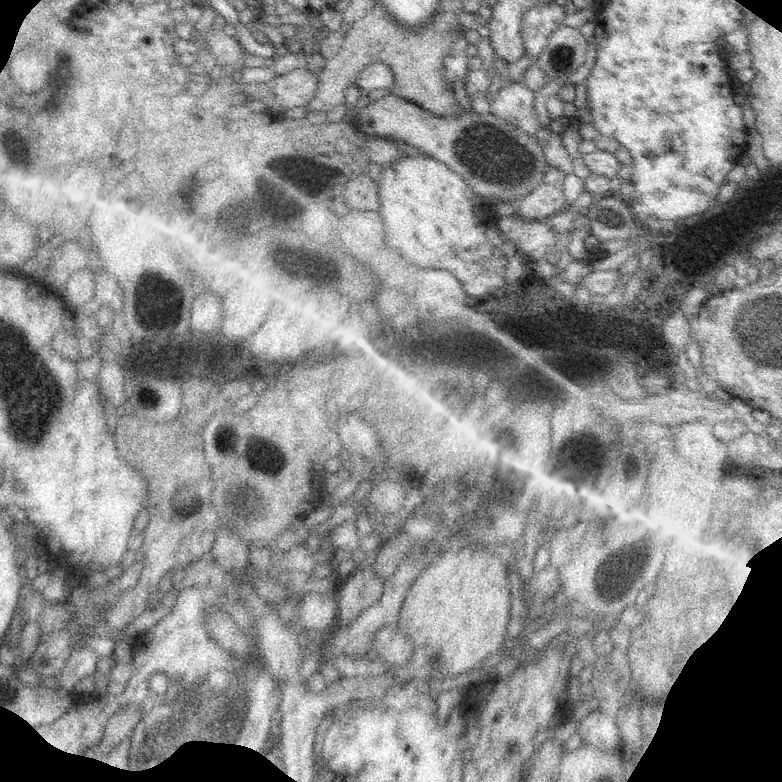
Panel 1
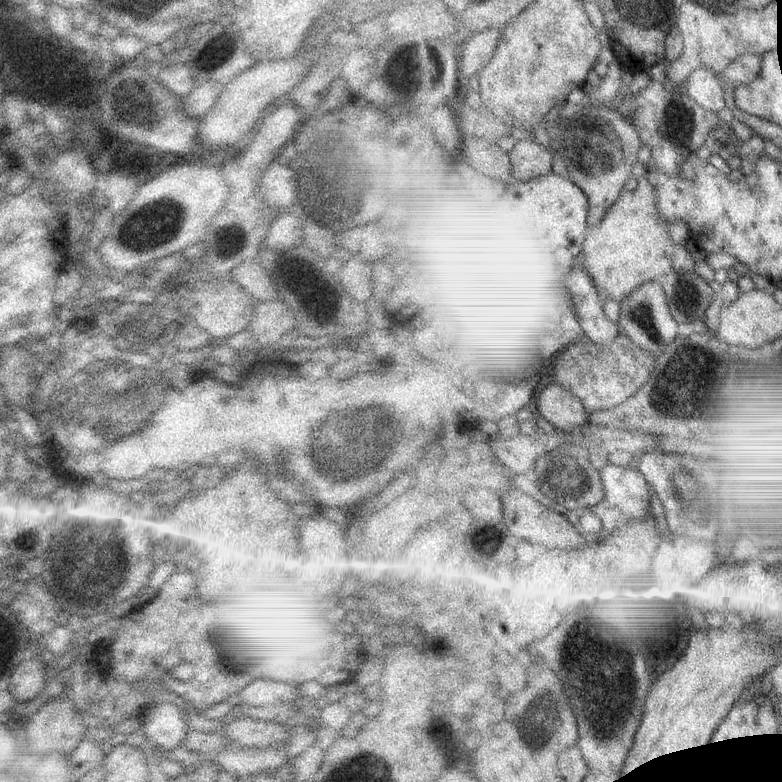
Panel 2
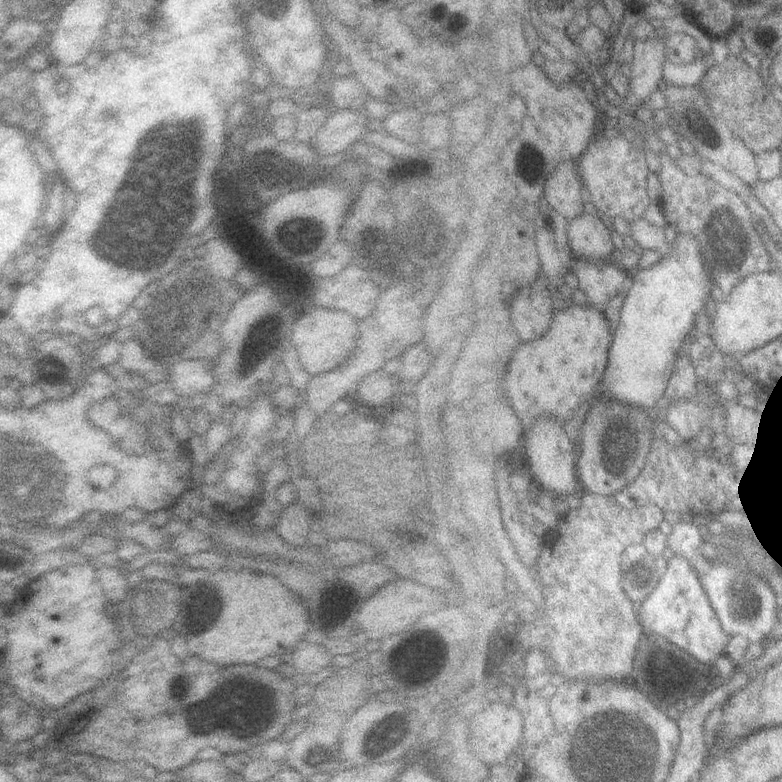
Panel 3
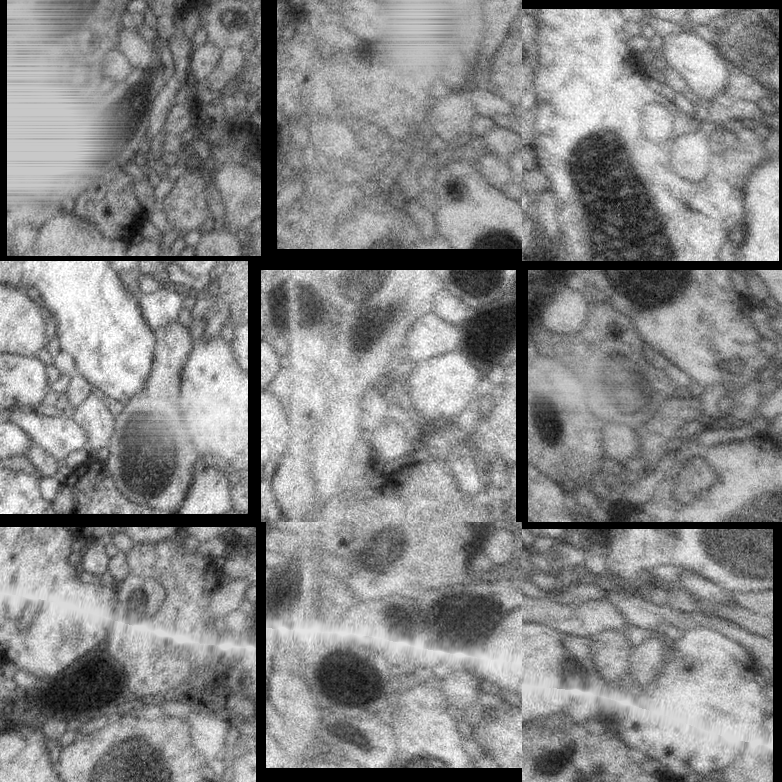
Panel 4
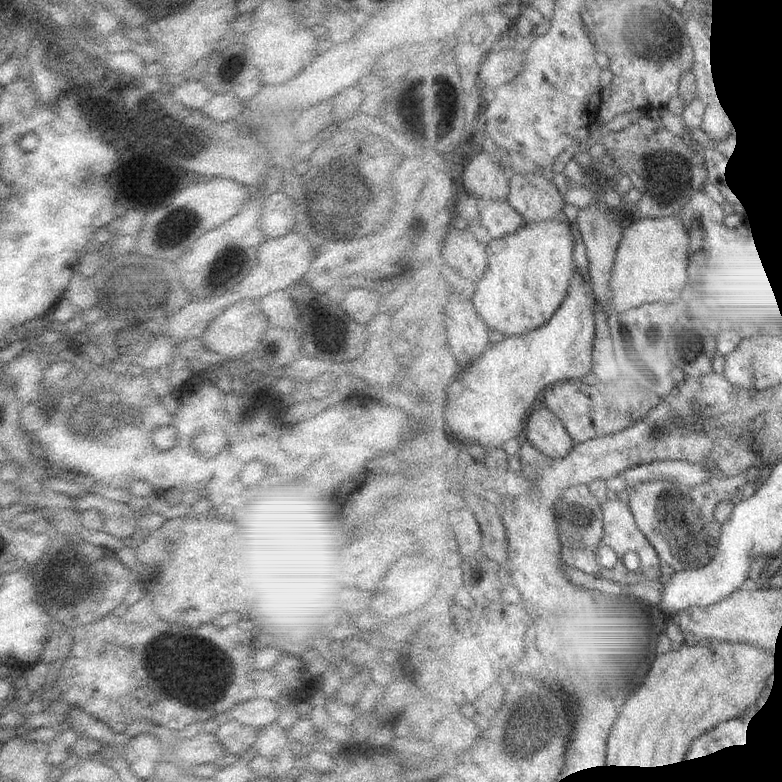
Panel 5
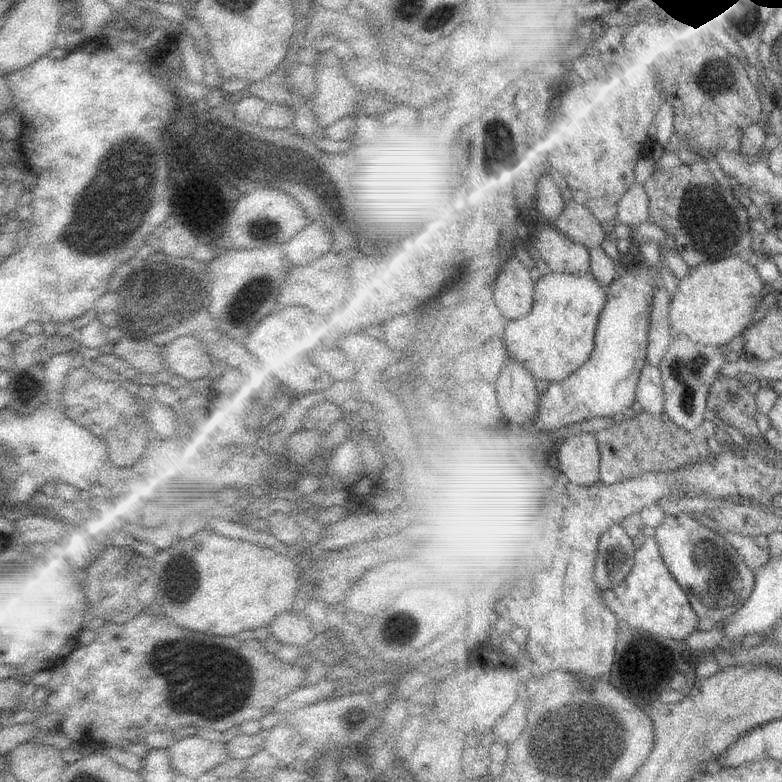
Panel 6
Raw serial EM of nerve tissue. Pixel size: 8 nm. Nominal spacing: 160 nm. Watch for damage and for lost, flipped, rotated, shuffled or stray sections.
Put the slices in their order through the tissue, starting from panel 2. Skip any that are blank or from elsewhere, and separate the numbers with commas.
2, 5, 6, 3, 4, 1

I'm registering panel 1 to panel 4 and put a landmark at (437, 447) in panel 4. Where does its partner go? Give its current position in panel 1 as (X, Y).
(327, 388)

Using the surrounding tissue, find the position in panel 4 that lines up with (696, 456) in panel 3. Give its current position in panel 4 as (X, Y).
(79, 471)

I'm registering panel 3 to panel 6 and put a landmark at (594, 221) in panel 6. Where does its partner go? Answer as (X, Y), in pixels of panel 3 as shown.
(611, 239)

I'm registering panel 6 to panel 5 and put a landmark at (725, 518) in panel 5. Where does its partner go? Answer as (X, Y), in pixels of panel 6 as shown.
(748, 567)

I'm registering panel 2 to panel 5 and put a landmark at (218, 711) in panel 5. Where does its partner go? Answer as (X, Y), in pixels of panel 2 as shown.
(251, 694)

